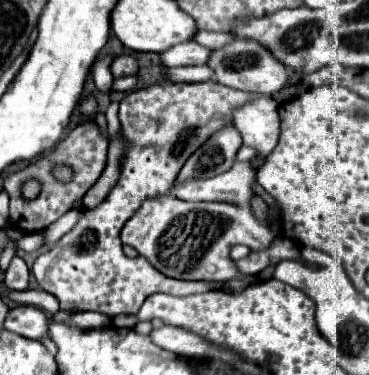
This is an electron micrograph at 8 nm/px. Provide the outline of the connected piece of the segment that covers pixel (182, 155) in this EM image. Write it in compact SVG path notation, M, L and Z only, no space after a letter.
M164 81L130 91L120 101L120 123L124 125L124 137L130 141L120 181L96 209L86 209L82 213L76 227L56 241L56 247L34 261L32 271L40 289L56 295L60 309L98 311L108 317L116 313L138 313L144 299L152 293L192 295L212 289L212 281L180 281L164 277L164 273L148 265L140 255L128 259L122 251L120 232L144 201L154 199L156 195L166 195L186 159L216 131L232 125L234 111L256 97L262 95L232 89L216 81L186 85Z

